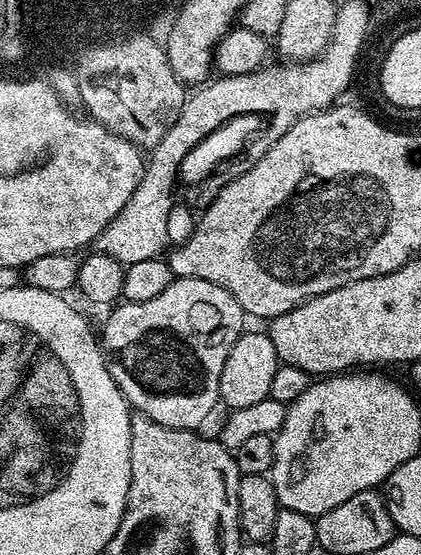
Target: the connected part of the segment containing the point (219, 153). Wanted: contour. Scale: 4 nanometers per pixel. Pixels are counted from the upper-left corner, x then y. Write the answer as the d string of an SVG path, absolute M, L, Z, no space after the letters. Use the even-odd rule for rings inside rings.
M249 108L249 112L233 112L233 116L225 116L225 120L217 120L205 136L197 136L193 144L189 144L187 158L177 160L177 168L173 168L173 184L169 184L169 200L174 206L181 200L189 200L196 192L205 188L205 183L220 186L239 178L241 172L233 172L233 160L241 164L241 156L269 132L269 124L273 124L273 112L261 112L261 108ZM229 164L229 172L221 172Z

